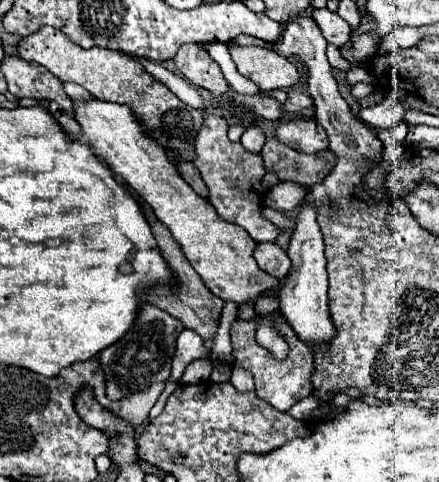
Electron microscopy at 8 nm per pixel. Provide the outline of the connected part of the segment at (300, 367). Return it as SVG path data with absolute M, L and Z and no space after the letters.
M278 311L270 313L270 315L262 315L264 321L272 323L272 327L286 339L286 343L290 345L290 353L286 355L286 359L276 359L266 347L258 345L256 343L256 327L260 325L258 317L250 319L250 321L242 321L242 319L236 319L232 323L232 331L230 331L230 337L232 337L232 357L234 357L234 365L246 369L252 373L254 377L254 383L256 383L256 395L270 403L274 409L278 411L288 411L294 403L298 403L300 399L308 397L312 393L312 373L314 373L314 353L308 345L304 345L294 329L290 327L290 323L286 321L284 315L280 315Z

